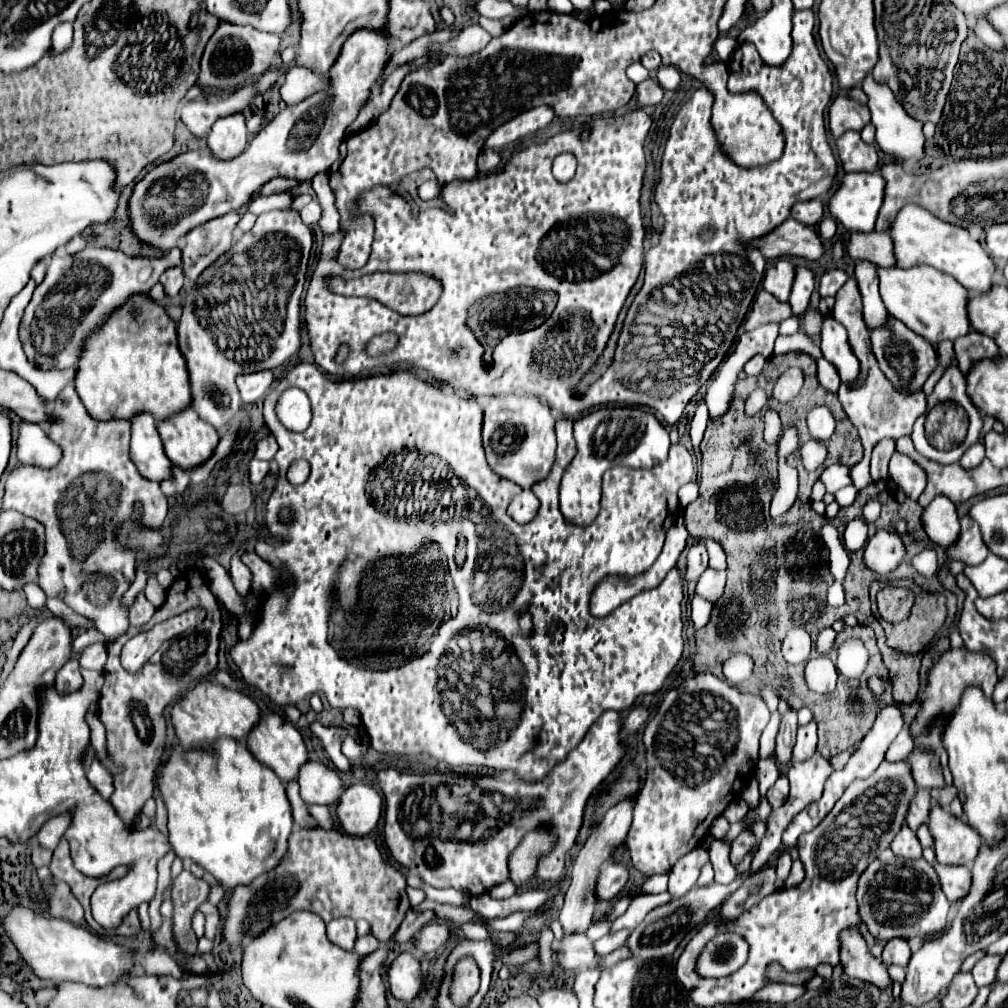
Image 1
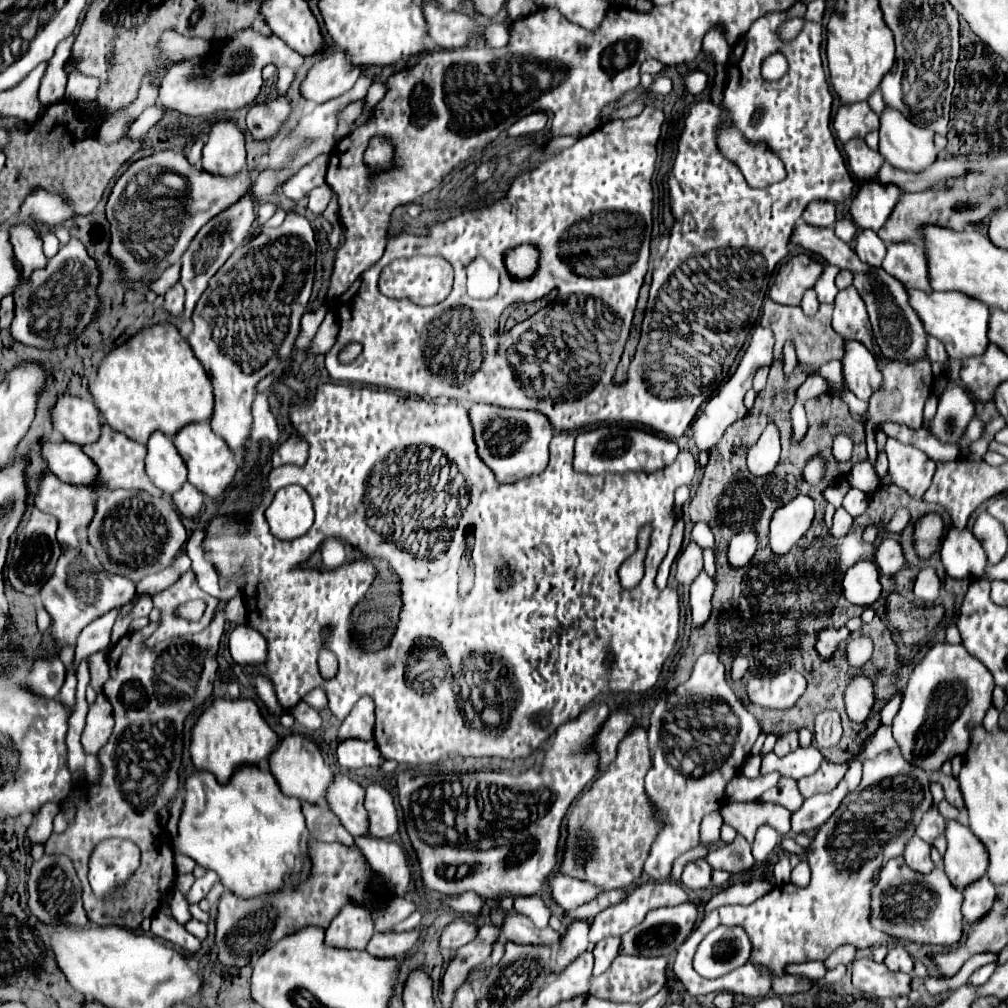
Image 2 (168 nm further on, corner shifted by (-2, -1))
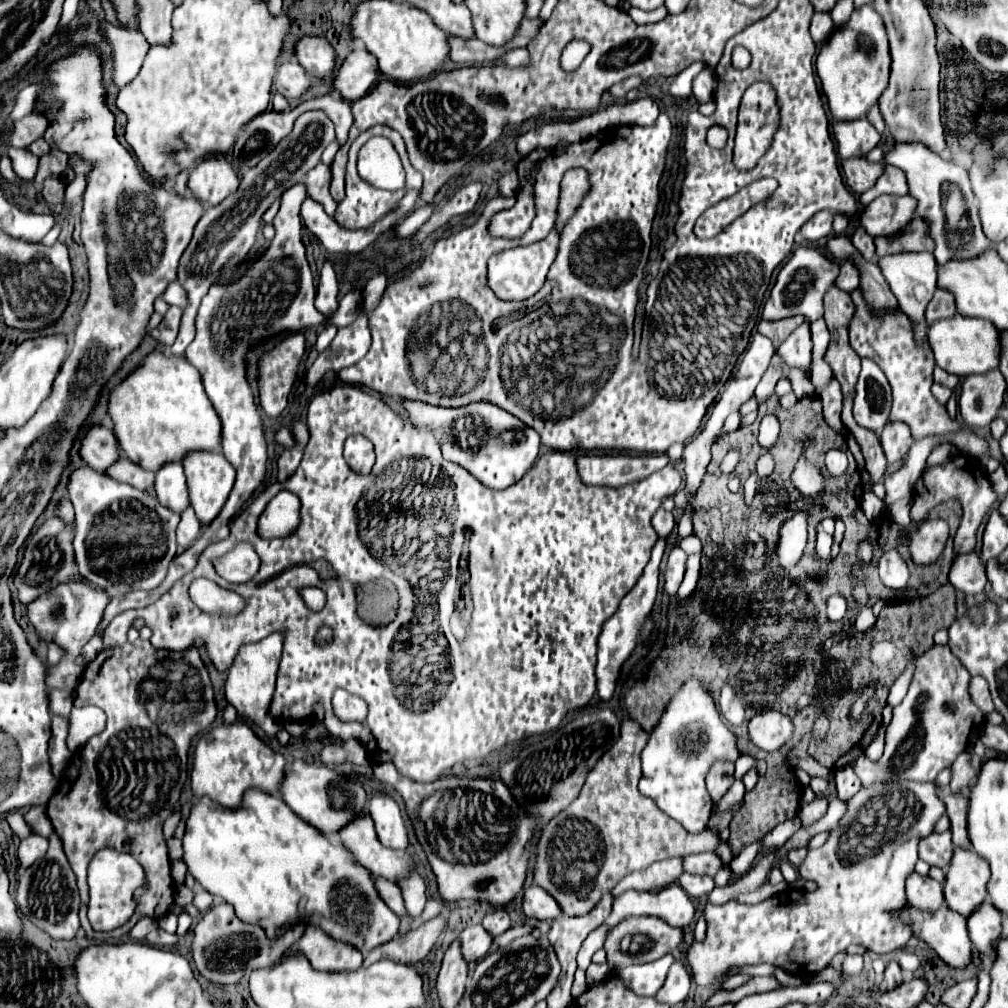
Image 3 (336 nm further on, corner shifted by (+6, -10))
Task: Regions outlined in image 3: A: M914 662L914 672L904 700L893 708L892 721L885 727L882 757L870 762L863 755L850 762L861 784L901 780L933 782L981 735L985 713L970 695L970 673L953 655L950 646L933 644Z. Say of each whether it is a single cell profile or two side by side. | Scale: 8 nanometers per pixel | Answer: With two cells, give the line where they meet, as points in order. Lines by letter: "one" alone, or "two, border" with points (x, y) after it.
A: one

